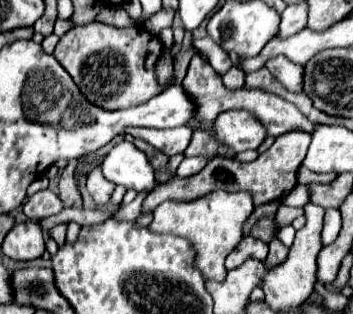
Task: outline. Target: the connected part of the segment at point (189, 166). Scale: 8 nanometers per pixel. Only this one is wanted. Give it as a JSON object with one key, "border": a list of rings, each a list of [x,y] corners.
{"border":[[[197,155],[197,157],[187,157],[187,159],[183,159],[181,165],[177,167],[177,175],[179,175],[179,177],[191,177],[191,175],[199,173],[209,161],[211,161],[211,157],[201,157],[201,155]]]}

